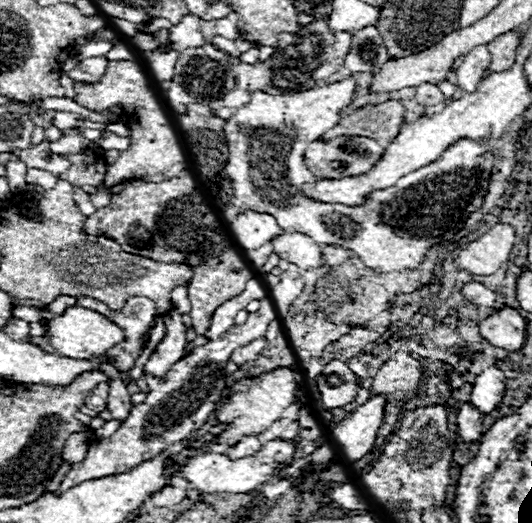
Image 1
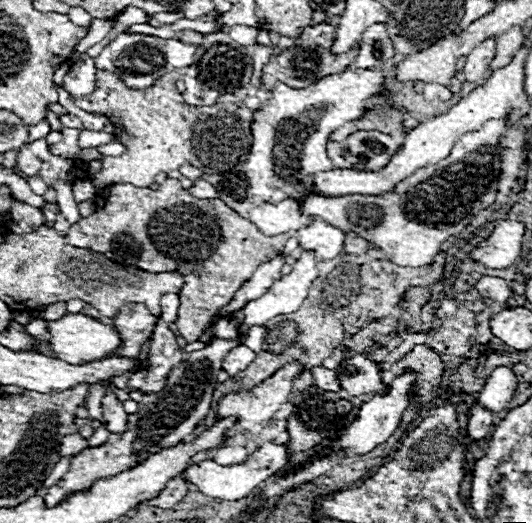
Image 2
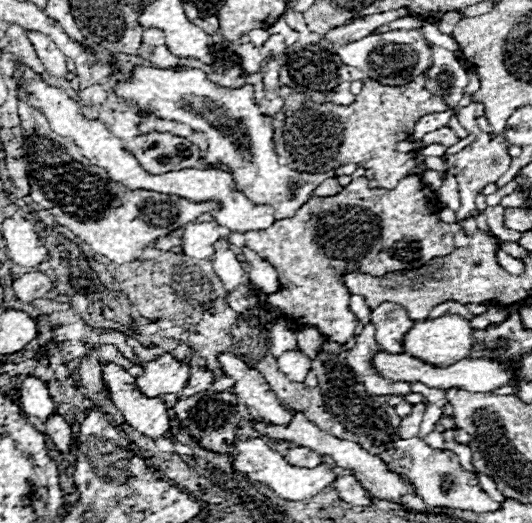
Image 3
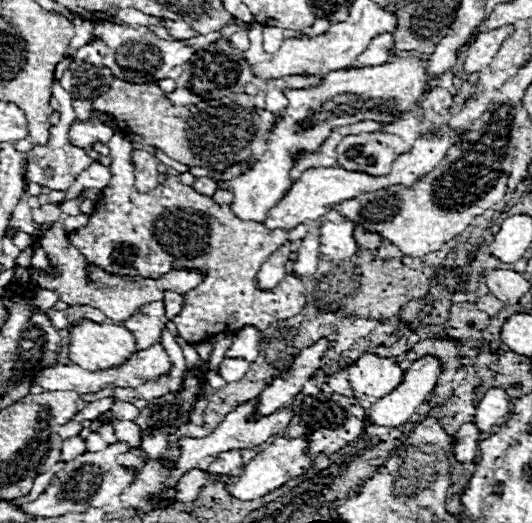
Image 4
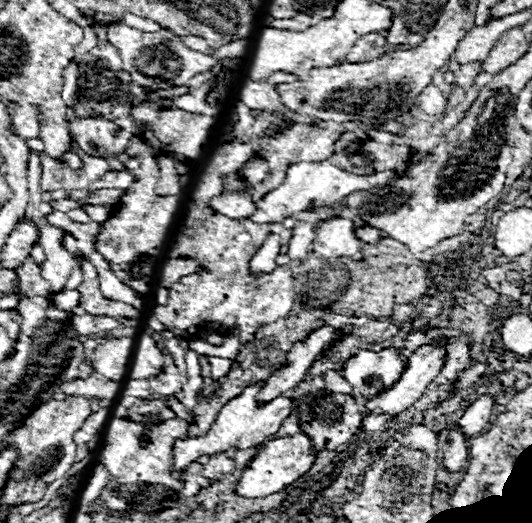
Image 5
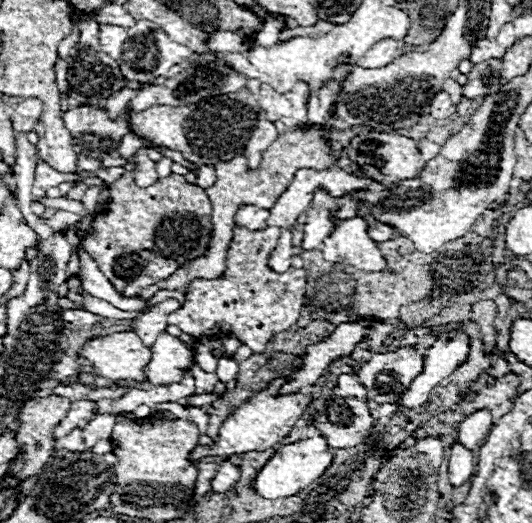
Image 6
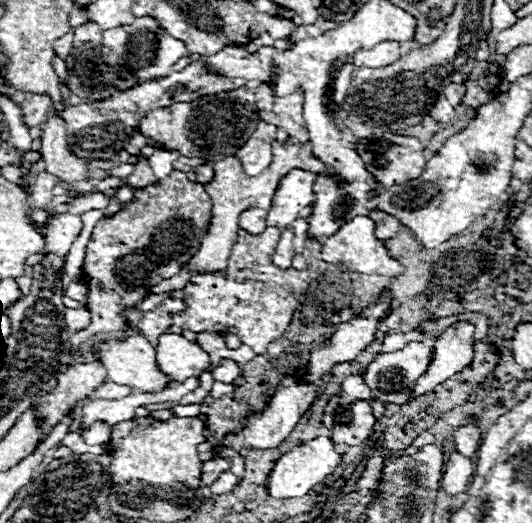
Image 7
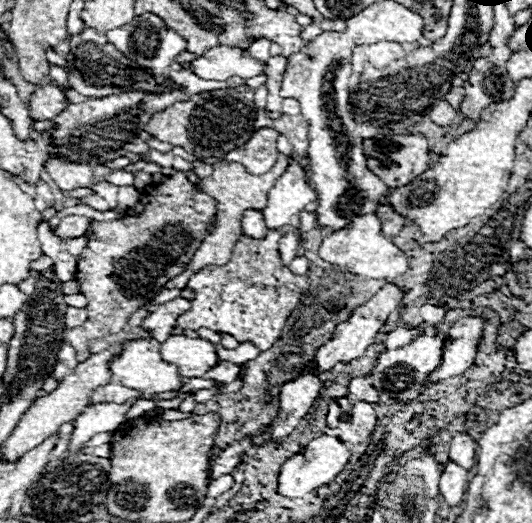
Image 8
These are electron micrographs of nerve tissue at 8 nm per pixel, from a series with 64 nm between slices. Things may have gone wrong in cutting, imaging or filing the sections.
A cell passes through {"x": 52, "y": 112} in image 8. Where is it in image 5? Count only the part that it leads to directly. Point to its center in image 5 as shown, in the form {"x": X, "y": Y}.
{"x": 26, "y": 118}

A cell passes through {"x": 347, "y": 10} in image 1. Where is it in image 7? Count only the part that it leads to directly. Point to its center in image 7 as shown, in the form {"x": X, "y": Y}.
{"x": 322, "y": 67}

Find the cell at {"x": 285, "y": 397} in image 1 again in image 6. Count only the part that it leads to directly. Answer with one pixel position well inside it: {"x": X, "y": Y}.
{"x": 341, "y": 344}

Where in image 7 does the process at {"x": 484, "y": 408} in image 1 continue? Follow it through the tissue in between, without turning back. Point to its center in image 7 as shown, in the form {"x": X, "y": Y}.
{"x": 467, "y": 439}

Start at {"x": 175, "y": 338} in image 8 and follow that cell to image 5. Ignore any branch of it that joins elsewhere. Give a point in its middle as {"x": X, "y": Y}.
{"x": 144, "y": 361}

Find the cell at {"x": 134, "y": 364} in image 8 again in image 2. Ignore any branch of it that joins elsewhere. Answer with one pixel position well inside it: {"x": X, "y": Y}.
{"x": 78, "y": 339}

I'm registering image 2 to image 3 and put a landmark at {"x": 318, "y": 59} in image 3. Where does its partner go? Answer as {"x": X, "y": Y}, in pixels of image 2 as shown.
{"x": 213, "y": 59}

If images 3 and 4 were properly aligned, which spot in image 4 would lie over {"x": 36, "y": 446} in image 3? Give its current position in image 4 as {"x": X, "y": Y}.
{"x": 495, "y": 446}

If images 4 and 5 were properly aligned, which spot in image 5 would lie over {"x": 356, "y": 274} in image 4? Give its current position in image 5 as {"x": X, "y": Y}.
{"x": 348, "y": 271}

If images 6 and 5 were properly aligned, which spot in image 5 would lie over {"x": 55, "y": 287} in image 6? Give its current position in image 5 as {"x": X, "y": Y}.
{"x": 70, "y": 292}

